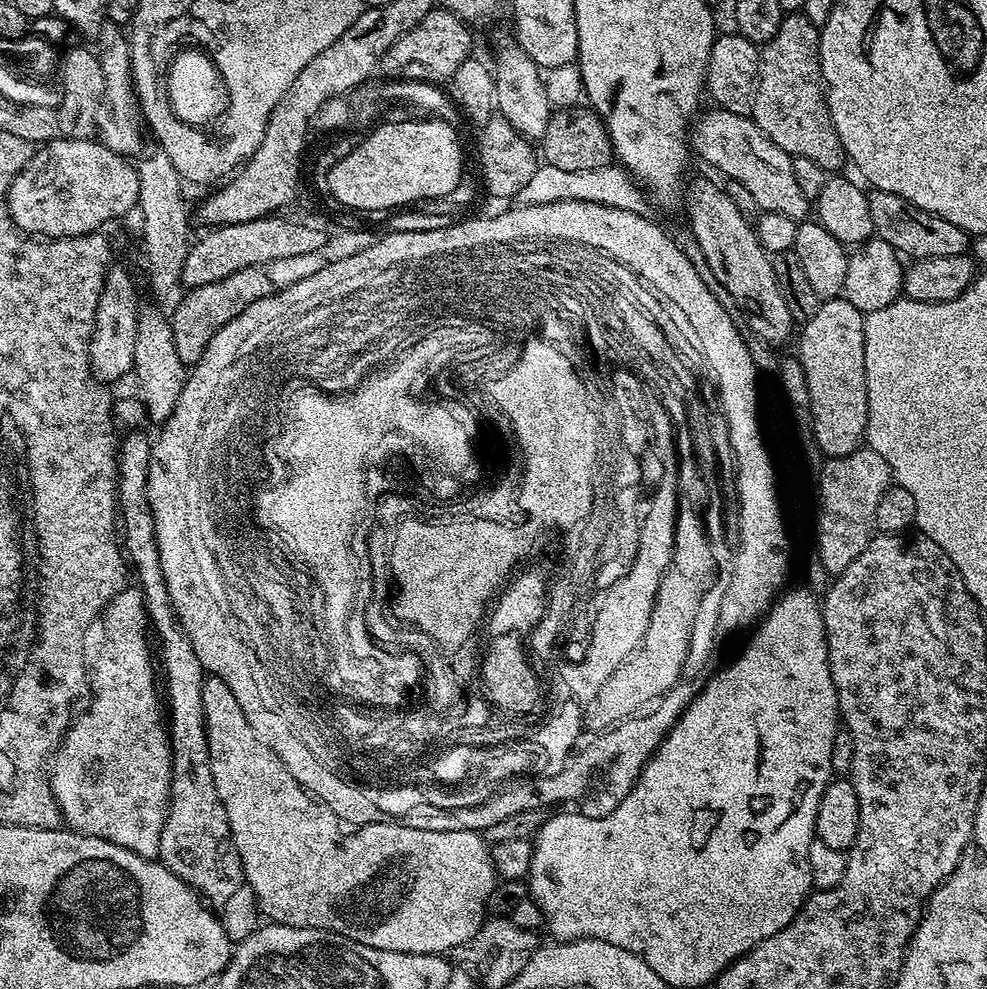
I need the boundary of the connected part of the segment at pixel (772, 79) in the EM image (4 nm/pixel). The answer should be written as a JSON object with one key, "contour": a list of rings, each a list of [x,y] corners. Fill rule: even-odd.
{"contour":[[[802,14],[785,15],[784,21],[778,26],[778,34],[770,38],[768,44],[760,48],[760,75],[756,81],[756,96],[752,100],[751,119],[789,156],[811,158],[818,166],[836,170],[840,163],[845,163],[844,147],[838,138],[838,130],[830,118],[825,89],[822,87],[820,74],[820,28],[810,18]]]}

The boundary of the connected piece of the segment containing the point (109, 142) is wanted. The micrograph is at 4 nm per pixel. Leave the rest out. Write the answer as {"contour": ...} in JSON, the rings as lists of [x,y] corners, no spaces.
{"contour":[[[108,22],[101,28],[98,37],[98,57],[105,78],[105,90],[95,131],[100,143],[117,152],[119,156],[132,158],[144,144],[145,129],[142,127],[138,93],[132,79],[132,46],[129,37],[120,32],[123,32],[121,25]]]}

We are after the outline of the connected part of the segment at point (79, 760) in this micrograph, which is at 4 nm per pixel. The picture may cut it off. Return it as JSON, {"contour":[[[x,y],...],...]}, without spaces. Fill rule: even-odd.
{"contour":[[[126,586],[123,588],[112,601],[107,604],[104,608],[103,612],[100,613],[98,617],[98,629],[100,628],[100,657],[96,660],[96,676],[94,672],[94,684],[96,680],[96,697],[93,698],[92,701],[88,704],[88,709],[85,710],[84,713],[81,714],[80,717],[73,719],[71,721],[70,727],[67,732],[64,734],[63,740],[60,741],[60,747],[56,749],[51,761],[50,761],[50,779],[52,782],[52,792],[56,795],[56,801],[58,802],[58,806],[60,807],[60,814],[63,820],[63,823],[67,825],[71,831],[81,832],[83,836],[93,836],[94,838],[102,838],[106,842],[114,842],[118,846],[122,846],[126,850],[130,850],[134,854],[138,854],[139,856],[143,856],[145,858],[156,858],[159,854],[159,839],[162,837],[162,830],[164,823],[167,820],[168,810],[169,810],[169,796],[172,794],[171,792],[171,782],[172,782],[172,745],[169,741],[169,729],[166,727],[165,721],[162,719],[160,721],[160,704],[162,708],[162,692],[158,687],[156,689],[156,674],[158,678],[158,672],[152,669],[152,652],[148,649],[148,634],[150,636],[149,628],[149,616],[147,612],[147,606],[144,605],[144,595],[141,592],[139,587],[136,586]]]}

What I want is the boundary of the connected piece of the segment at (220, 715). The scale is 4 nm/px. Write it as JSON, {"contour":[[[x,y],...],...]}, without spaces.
{"contour":[[[222,678],[205,679],[202,710],[214,785],[226,808],[247,887],[256,895],[256,903],[269,921],[342,934],[362,946],[406,954],[448,954],[466,938],[474,938],[485,922],[488,899],[498,882],[490,845],[481,833],[414,830],[403,822],[361,824],[340,832],[339,818],[298,786],[278,754],[254,734],[242,706],[238,706],[238,698]]]}

